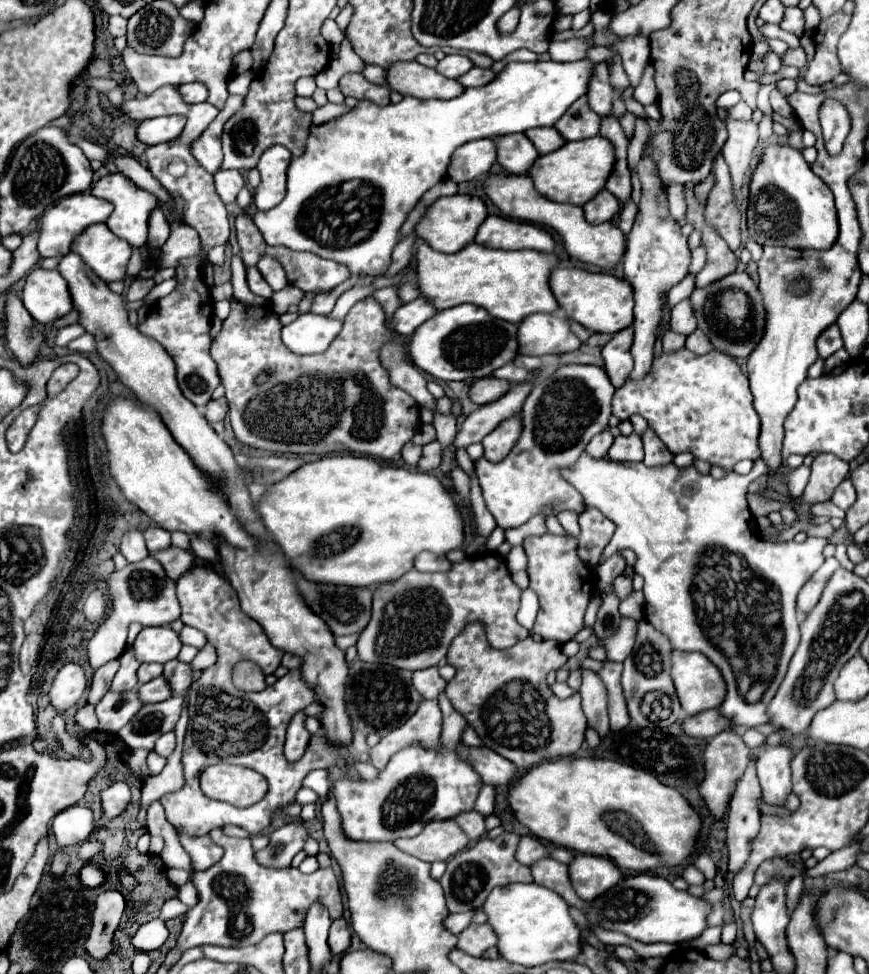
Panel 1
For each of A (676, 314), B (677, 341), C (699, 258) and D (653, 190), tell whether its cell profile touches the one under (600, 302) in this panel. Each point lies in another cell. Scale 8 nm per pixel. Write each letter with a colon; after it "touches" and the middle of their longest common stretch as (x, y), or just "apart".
A: apart
B: apart
C: apart
D: touches (633, 298)

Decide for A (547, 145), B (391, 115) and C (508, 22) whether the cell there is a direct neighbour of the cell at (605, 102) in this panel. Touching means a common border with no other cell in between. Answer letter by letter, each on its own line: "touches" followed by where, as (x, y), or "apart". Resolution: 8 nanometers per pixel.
A: apart
B: touches (590, 79)
C: apart

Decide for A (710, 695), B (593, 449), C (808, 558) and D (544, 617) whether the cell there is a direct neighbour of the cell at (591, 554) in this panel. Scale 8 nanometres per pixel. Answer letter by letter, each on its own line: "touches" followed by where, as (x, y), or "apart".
A: apart
B: apart
C: touches (609, 519)
D: touches (581, 558)

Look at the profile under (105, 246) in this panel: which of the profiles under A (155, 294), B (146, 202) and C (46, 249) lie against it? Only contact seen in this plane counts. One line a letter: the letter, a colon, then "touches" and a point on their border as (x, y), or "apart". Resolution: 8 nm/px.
A: apart
B: touches (117, 235)
C: touches (84, 230)

